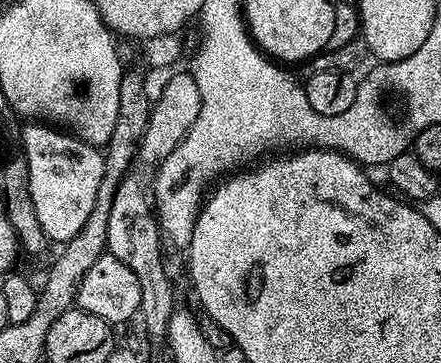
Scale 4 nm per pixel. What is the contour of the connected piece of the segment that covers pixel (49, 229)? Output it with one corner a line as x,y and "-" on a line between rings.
28,123
21,135
24,144
22,156
28,165
28,190
32,196
32,206
36,208
40,229
46,234
49,242
67,243
82,231
82,223
94,211
94,199
98,199
98,187
102,187
104,170
104,153
97,146
73,137
71,132
61,131
48,123

